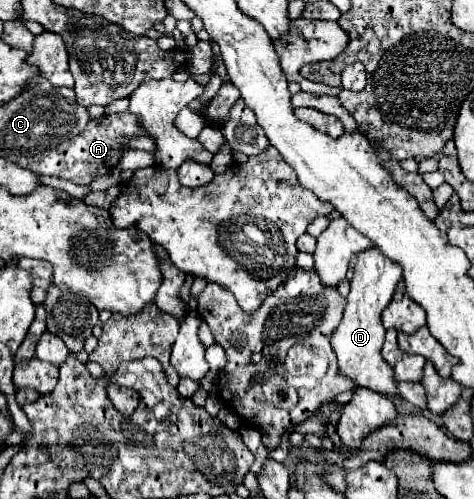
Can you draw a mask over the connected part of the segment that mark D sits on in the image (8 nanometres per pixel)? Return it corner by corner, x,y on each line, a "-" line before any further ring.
370,248
356,258
354,278
350,282
348,306
344,308
342,322
336,328
336,334
330,338
330,344
338,358
338,374
354,380
358,386
366,386
370,390
382,392
386,396
398,396
398,384
394,378
394,370
384,362
380,350
384,344
384,326
380,322
380,314
386,304
392,300
398,280
402,278
402,270
396,262
388,260
378,252
378,248

